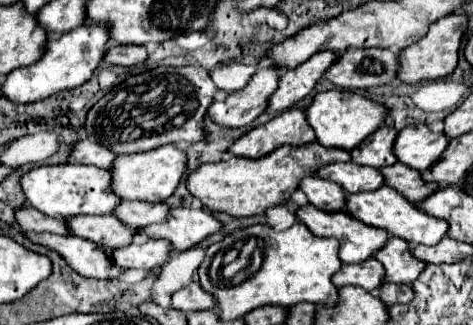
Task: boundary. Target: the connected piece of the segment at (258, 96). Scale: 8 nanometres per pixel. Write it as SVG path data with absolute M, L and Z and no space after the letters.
M276 65L260 67L244 89L230 93L224 101L214 101L208 109L210 117L226 127L250 125L266 111L270 95L278 89L280 73L282 69Z

